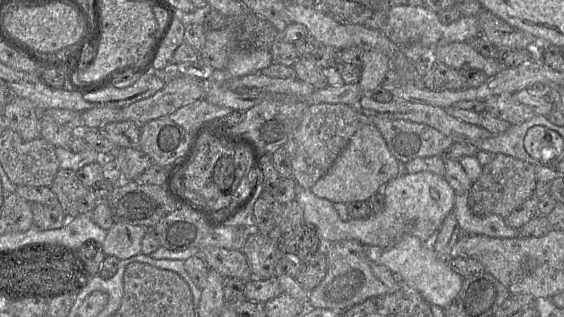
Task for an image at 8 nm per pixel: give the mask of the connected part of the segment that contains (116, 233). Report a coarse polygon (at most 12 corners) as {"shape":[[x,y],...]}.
{"shape":[[113,223],[101,249],[127,259],[141,253],[149,228]]}

